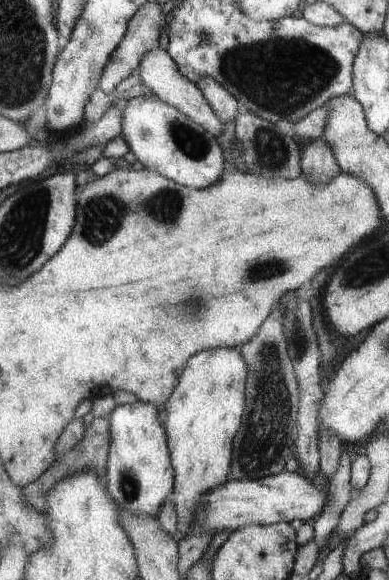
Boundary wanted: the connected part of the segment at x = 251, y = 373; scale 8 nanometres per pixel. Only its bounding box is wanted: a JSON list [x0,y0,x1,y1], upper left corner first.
[228,302,300,481]

